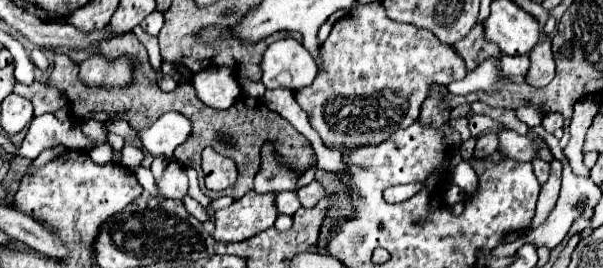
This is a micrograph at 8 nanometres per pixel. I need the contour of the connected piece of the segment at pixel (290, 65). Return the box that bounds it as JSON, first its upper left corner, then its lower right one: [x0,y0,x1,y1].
[262,39,318,89]

